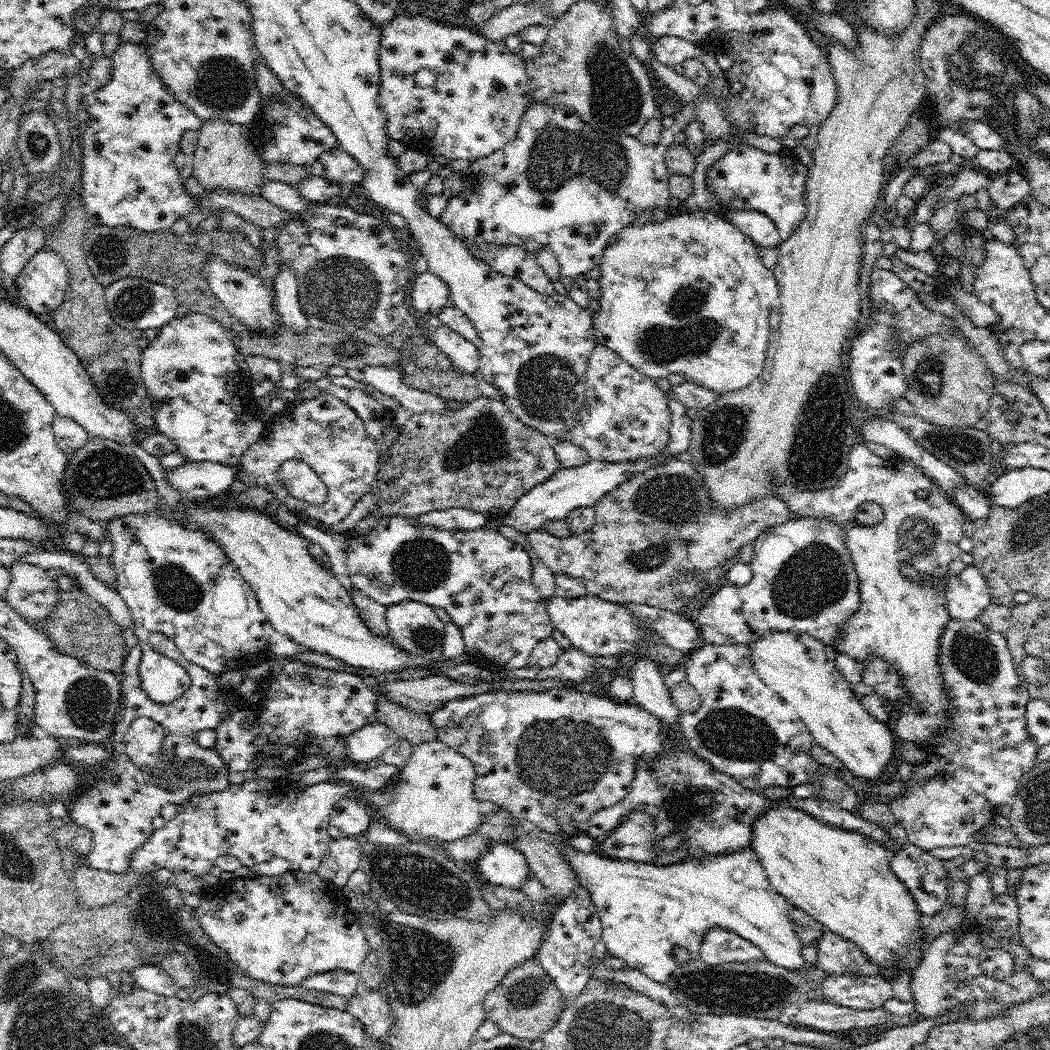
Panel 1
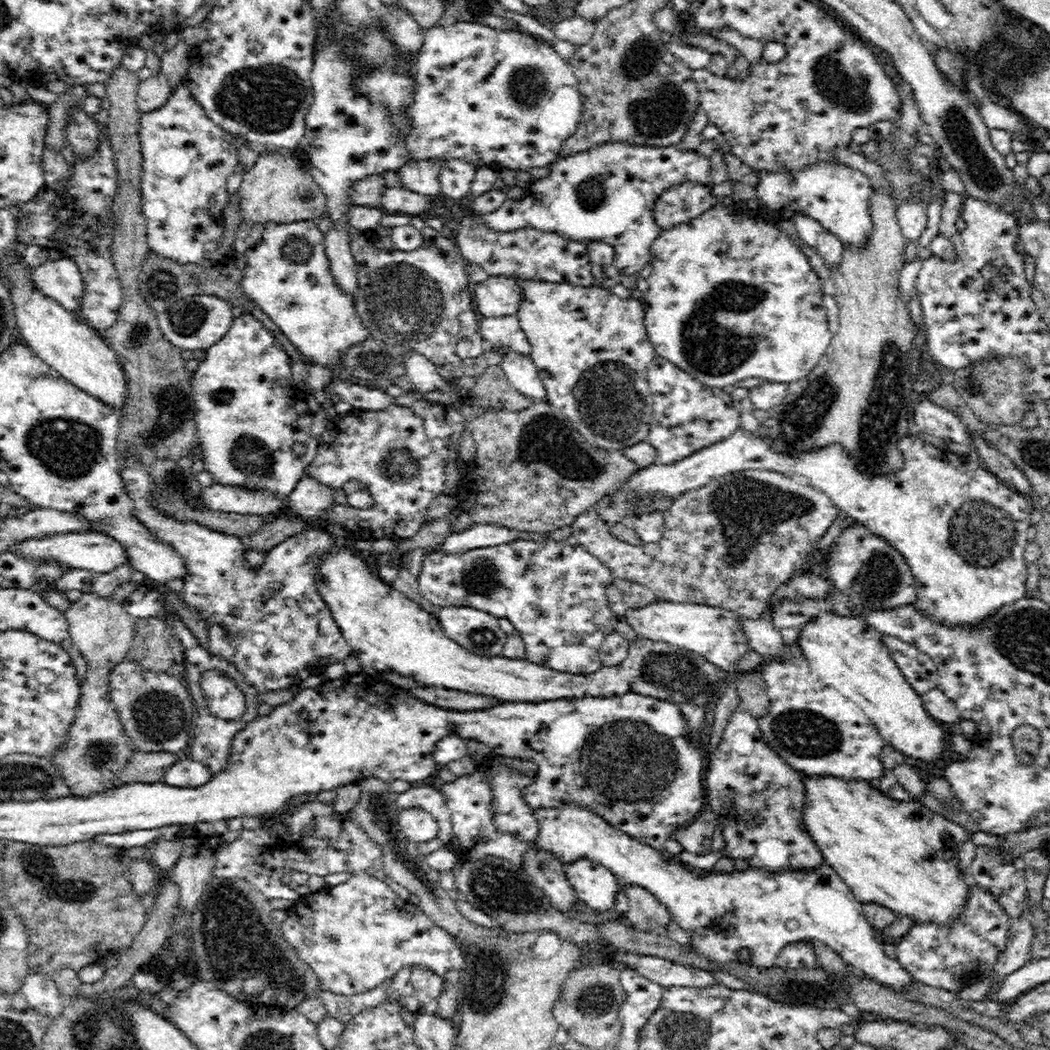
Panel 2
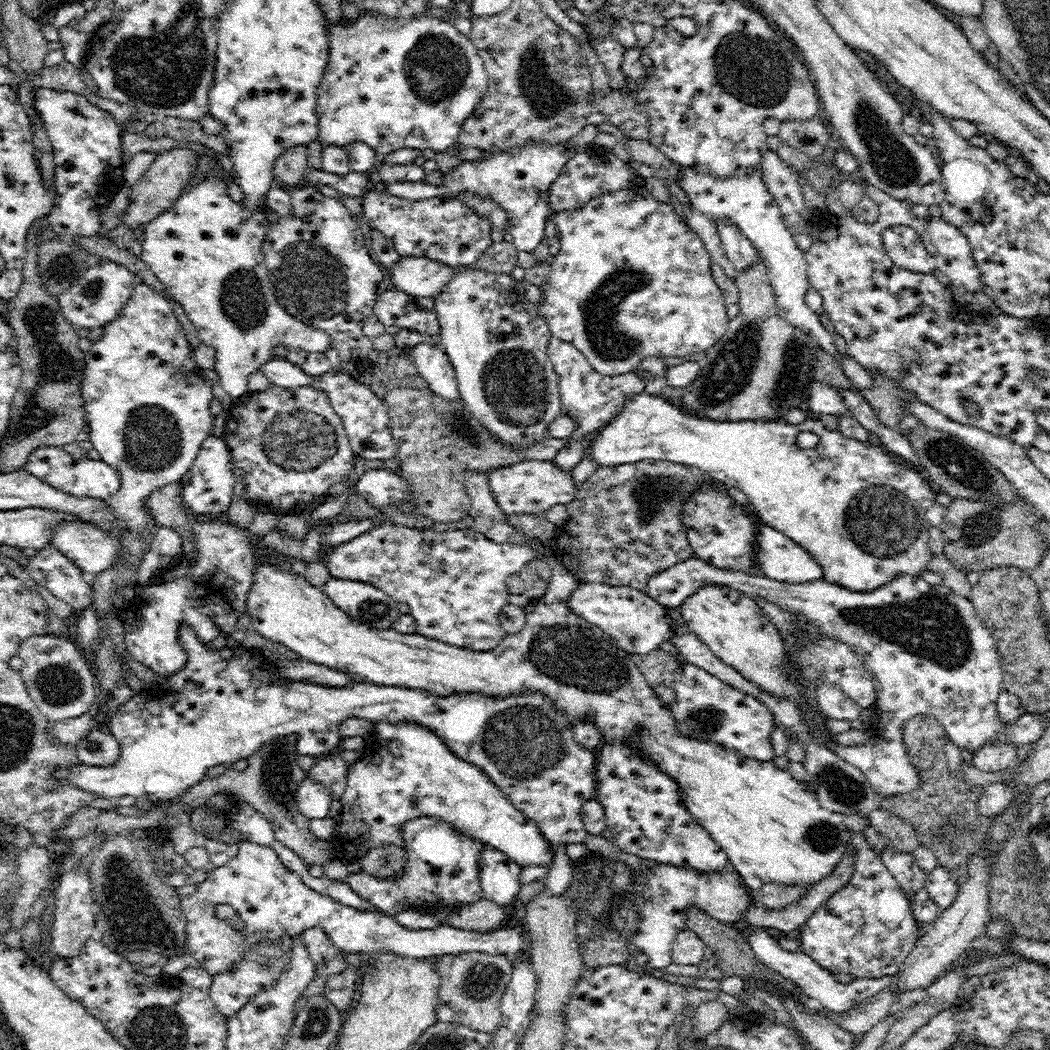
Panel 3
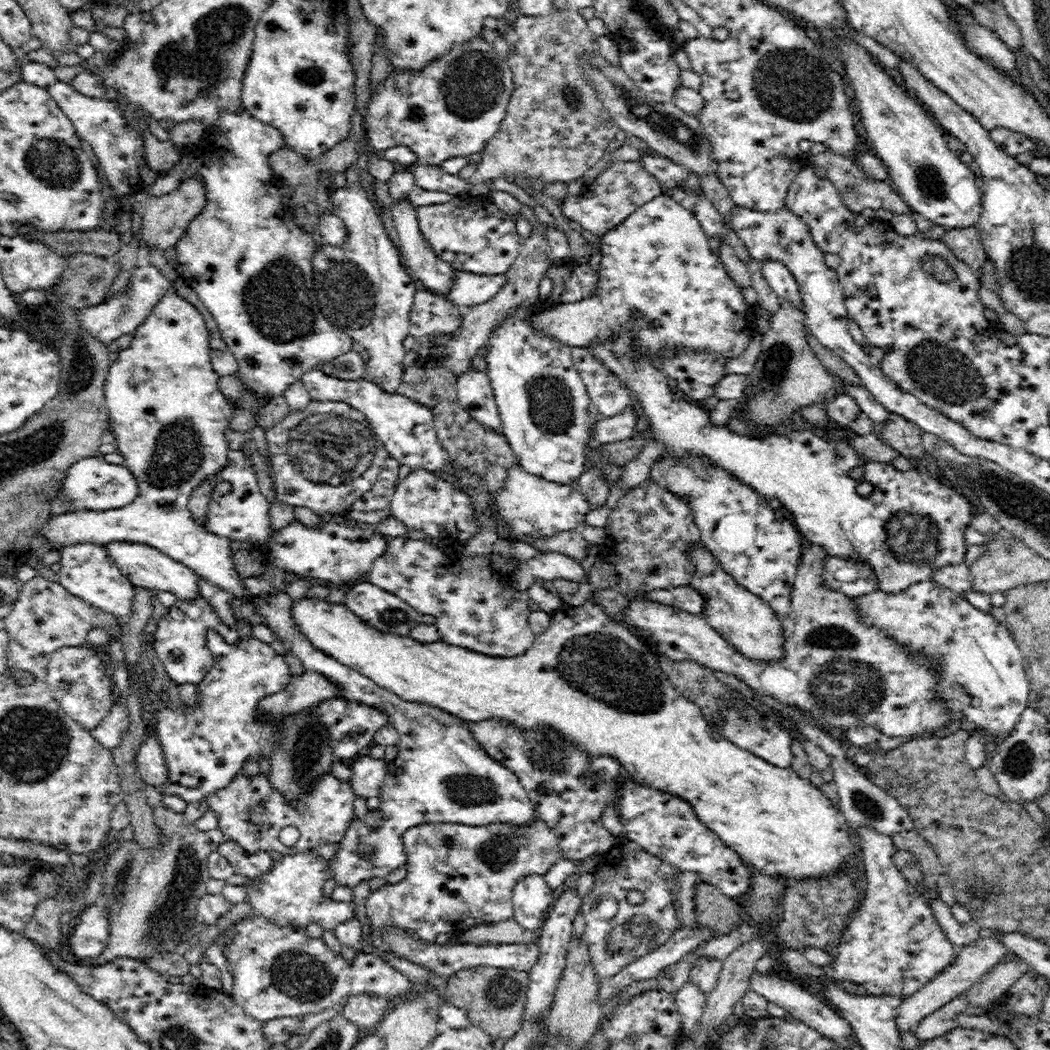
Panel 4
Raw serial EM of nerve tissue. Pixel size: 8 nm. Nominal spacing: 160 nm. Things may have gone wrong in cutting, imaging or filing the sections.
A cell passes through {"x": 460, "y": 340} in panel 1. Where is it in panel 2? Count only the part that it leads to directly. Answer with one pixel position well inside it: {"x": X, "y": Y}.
{"x": 520, "y": 368}

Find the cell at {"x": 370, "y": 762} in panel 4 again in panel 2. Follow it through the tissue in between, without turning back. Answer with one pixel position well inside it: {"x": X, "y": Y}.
{"x": 431, "y": 798}

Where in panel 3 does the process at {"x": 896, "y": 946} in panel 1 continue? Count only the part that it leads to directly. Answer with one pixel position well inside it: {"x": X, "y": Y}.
{"x": 774, "y": 830}

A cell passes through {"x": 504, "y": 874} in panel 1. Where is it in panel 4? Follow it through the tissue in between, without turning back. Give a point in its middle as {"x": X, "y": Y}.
{"x": 533, "y": 898}

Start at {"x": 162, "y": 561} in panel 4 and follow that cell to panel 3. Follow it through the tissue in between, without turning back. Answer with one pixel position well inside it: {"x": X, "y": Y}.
{"x": 93, "y": 551}

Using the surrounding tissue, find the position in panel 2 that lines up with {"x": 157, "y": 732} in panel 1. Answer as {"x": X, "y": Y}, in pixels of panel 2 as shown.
{"x": 228, "y": 749}

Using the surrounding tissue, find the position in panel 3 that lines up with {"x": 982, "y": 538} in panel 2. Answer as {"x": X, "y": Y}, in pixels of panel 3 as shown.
{"x": 885, "y": 525}

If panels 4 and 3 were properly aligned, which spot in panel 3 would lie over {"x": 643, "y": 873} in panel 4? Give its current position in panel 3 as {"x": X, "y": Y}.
{"x": 615, "y": 859}

